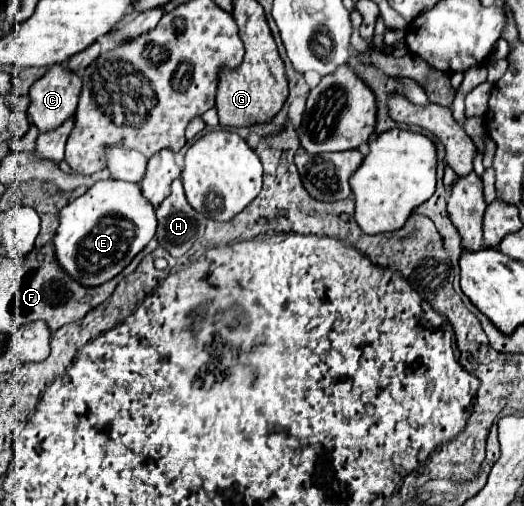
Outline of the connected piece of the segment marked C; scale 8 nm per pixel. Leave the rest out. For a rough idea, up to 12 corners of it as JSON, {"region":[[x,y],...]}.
{"region":[[54,65],[30,87],[28,119],[48,133],[74,117],[82,81]]}

